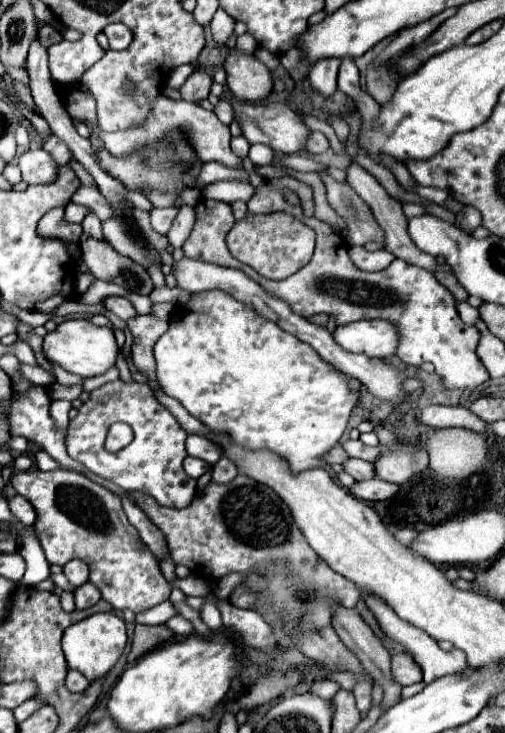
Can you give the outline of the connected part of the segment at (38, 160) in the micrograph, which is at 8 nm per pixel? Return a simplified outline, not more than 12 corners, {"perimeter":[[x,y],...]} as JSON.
{"perimeter":[[44,149],[18,159],[28,185],[54,181],[58,165]]}

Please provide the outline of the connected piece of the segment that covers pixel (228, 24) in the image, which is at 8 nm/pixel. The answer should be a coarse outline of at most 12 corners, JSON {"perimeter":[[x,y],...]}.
{"perimeter":[[218,9],[210,29],[218,45],[234,33],[234,19]]}

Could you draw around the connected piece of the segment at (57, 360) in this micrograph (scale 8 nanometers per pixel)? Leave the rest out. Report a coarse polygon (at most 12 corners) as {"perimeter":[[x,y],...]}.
{"perimeter":[[62,321],[44,337],[54,365],[86,379],[114,367],[110,329]]}

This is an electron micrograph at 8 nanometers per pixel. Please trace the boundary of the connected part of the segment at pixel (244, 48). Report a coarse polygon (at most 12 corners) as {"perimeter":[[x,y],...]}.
{"perimeter":[[248,33],[236,39],[236,49],[240,55],[254,53],[254,37]]}

